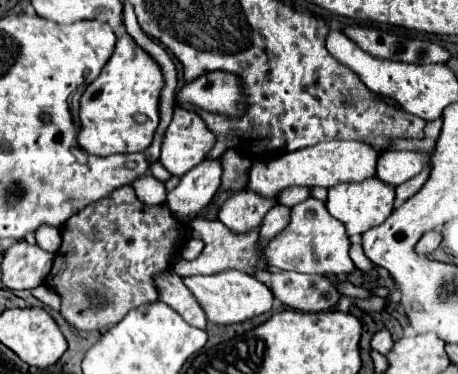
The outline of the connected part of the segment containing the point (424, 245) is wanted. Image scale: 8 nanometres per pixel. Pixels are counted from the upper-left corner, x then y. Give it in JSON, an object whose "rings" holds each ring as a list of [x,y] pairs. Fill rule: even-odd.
{"rings":[[[430,230],[430,232],[424,234],[424,236],[420,238],[420,242],[416,244],[416,252],[418,252],[420,256],[428,256],[428,254],[432,254],[432,252],[440,246],[440,240],[442,240],[440,230]]]}

